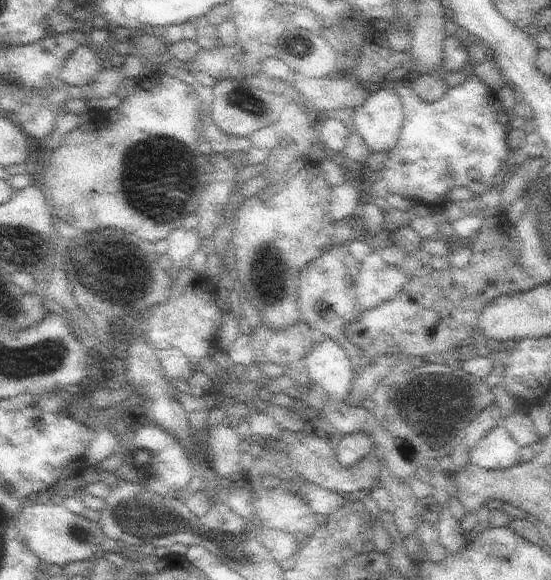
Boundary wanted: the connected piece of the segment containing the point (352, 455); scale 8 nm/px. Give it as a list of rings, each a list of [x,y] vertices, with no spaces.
[[[354,432],[354,434],[346,434],[338,440],[336,444],[336,460],[340,466],[354,466],[358,460],[362,460],[364,456],[372,454],[374,450],[374,440],[370,434],[366,432]]]

